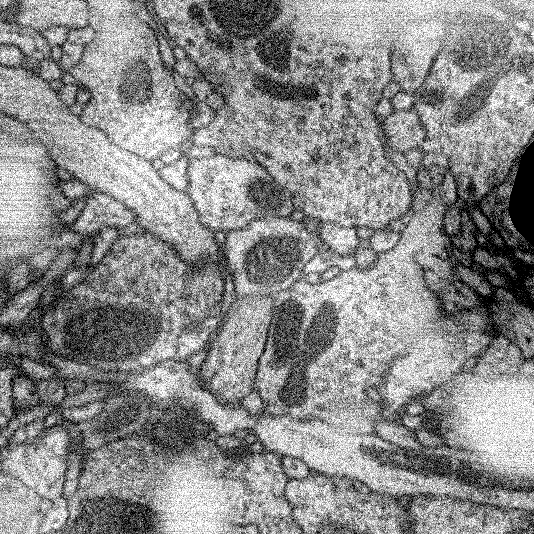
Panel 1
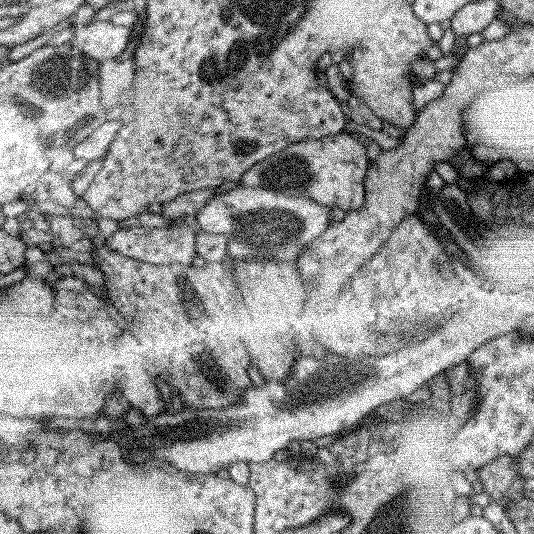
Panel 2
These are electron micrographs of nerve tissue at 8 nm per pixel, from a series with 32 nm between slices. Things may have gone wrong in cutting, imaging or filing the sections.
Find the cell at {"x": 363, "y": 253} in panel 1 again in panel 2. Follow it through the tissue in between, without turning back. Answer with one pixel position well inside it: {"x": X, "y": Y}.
{"x": 172, "y": 245}

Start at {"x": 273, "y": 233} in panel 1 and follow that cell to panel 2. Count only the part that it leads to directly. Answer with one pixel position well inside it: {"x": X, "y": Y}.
{"x": 267, "y": 226}

